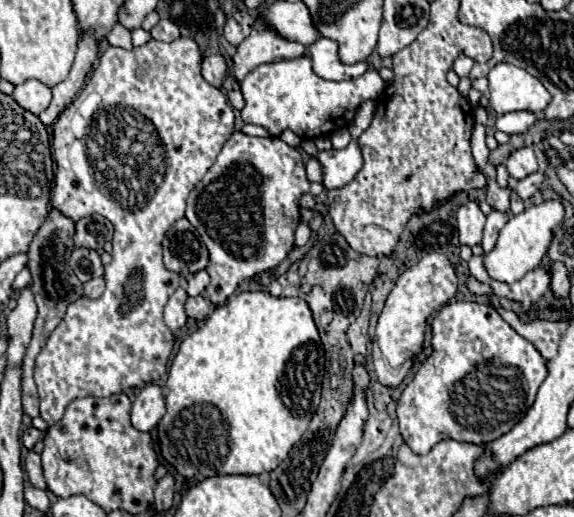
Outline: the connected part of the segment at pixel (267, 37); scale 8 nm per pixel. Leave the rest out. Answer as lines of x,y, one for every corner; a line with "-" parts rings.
259,16
251,36
237,46
237,54
231,60
229,72
235,82
241,82
243,76
247,76
259,64
293,60
303,54
305,54
305,48
301,44
291,44
289,40
275,36
275,32
271,32
261,24
261,16

